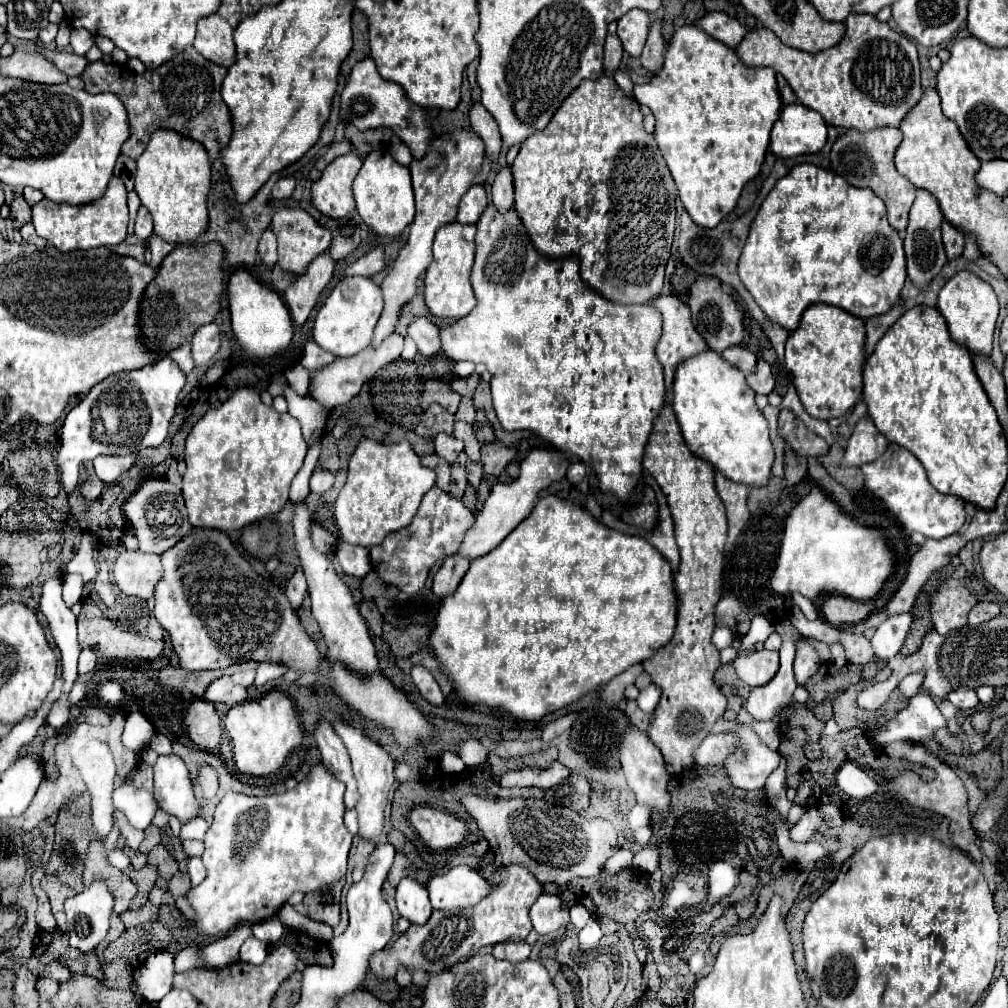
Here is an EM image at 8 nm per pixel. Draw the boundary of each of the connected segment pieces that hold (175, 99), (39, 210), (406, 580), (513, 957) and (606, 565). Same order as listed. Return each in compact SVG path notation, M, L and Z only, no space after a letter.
M186 46L180 54L176 54L162 66L154 70L144 70L142 74L132 72L128 66L104 62L92 62L82 74L88 92L112 92L124 102L132 120L132 136L122 146L122 154L134 160L144 152L152 132L158 128L172 128L186 138L202 142L206 152L214 160L232 136L230 112L220 96L224 76L224 66L202 58L202 54L198 54L192 46Z
M114 176L108 184L106 194L92 204L72 206L72 204L56 204L44 198L36 206L32 206L32 224L36 232L42 238L46 238L52 246L56 246L60 252L90 250L98 246L116 246L124 242L126 228L128 228L128 204L126 204L124 182Z
M434 486L428 494L424 494L418 514L414 516L408 528L388 534L388 538L384 538L380 546L370 548L372 566L380 574L384 584L392 584L406 594L416 594L424 588L432 564L438 562L440 558L452 556L458 550L472 522L474 522L474 512L470 512L458 498Z
M518 940L518 942L500 942L500 944L494 946L492 954L494 954L494 958L500 958L500 960L522 962L530 956L530 946L522 940Z
M544 496L534 506L532 514L524 522L520 522L520 526L516 526L516 530L508 534L508 538L504 538L504 542L496 550L488 552L484 558L476 558L476 562L470 564L458 590L444 598L436 614L436 626L430 634L430 644L446 676L454 682L454 688L464 702L486 704L490 708L504 708L520 720L540 720L546 714L552 714L580 700L584 694L598 690L630 666L648 660L658 648L668 644L676 626L676 608L678 596L670 562L664 560L664 556L652 544L648 544L640 536L626 536L618 530L610 530L598 524L594 516L582 506L556 496Z

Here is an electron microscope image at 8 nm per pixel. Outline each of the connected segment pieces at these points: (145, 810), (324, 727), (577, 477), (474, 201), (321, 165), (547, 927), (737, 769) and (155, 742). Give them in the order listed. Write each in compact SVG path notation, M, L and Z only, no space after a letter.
M124 782L120 788L114 790L112 804L116 810L120 810L128 816L132 826L136 826L140 830L146 830L152 824L152 818L158 810L158 804L156 804L156 798L152 792L134 788L128 782Z
M320 718L316 730L314 730L314 738L318 742L318 748L322 752L322 762L334 772L336 778L340 778L346 784L346 808L354 808L358 802L358 788L356 788L356 780L352 776L352 768L350 768L350 758L346 748L342 746L342 740L338 738L338 734L334 732L332 724L326 718Z
M574 462L574 464L570 464L566 478L568 478L572 484L578 484L578 482L582 482L582 478L584 478L584 472L586 472L584 464L582 464L582 462Z
M474 184L460 200L458 206L458 222L460 224L476 224L480 214L488 204L488 196L482 184Z
M342 140L342 142L334 142L330 148L328 148L328 152L316 162L316 166L312 168L312 172L310 172L310 178L316 182L316 178L320 178L322 176L322 172L324 172L324 168L334 160L334 158L338 158L340 154L344 154L344 152L348 152L352 148L352 144L350 144L350 140Z
M542 894L530 908L532 926L538 934L552 934L570 924L568 912L562 908L560 896Z
M736 724L736 728L728 730L740 740L748 740L748 756L738 758L737 754L726 761L726 774L734 788L740 790L760 790L766 784L766 778L778 768L781 760L777 750L766 746L750 724Z
M156 734L156 736L152 738L150 748L156 750L158 754L170 754L170 752L172 752L172 744L170 744L170 740L168 740L166 736L162 736L162 734Z

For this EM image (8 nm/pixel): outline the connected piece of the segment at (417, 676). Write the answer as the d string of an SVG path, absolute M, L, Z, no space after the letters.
M416 664L416 666L412 666L412 670L410 670L410 678L412 678L414 686L418 688L418 692L420 692L430 704L434 704L434 706L442 706L442 704L444 704L444 696L442 696L442 692L440 692L440 686L438 686L438 682L434 680L434 676L430 674L430 670L426 670L424 666Z

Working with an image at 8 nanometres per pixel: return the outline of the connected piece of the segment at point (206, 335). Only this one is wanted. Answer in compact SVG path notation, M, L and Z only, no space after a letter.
M210 322L202 326L192 338L192 356L196 366L208 366L220 348L220 328Z

